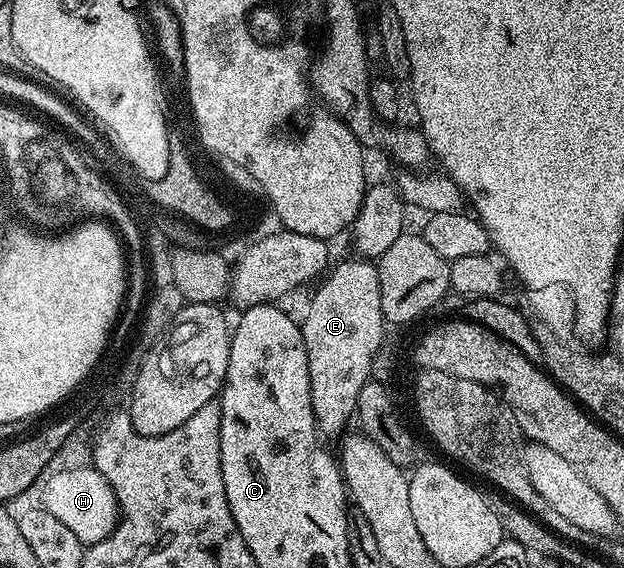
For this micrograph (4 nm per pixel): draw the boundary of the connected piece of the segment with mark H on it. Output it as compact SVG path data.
M93 465L58 471L48 479L45 480L46 488L42 491L41 506L52 513L52 517L64 521L64 525L76 533L80 542L84 545L99 543L114 532L120 518L118 499L114 496L110 482Z

